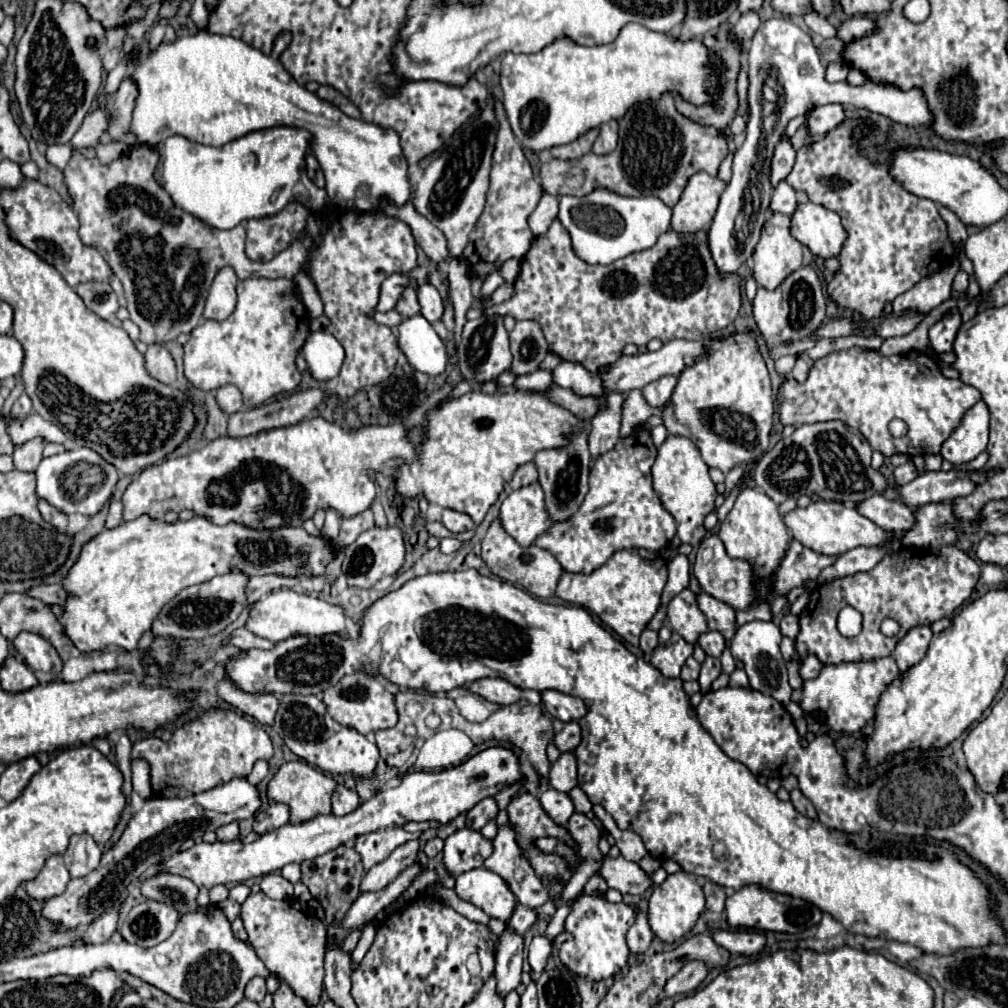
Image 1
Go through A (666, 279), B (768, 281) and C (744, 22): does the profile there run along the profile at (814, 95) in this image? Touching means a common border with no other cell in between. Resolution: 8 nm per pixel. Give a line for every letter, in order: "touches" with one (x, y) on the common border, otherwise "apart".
A: touches (713, 258)
B: touches (759, 237)
C: touches (754, 33)

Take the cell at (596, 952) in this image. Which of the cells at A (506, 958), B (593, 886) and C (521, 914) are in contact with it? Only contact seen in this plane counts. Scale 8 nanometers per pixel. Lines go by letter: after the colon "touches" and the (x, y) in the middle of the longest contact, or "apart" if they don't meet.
A: apart
B: touches (592, 893)
C: apart

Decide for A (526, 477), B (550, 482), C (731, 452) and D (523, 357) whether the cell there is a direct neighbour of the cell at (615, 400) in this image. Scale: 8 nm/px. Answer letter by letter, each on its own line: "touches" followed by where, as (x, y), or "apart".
A: apart
B: touches (587, 445)
C: apart
D: apart

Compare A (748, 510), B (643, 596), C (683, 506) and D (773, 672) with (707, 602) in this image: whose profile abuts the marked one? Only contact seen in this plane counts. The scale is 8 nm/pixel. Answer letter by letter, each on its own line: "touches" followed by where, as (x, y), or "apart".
A: touches (735, 618)
B: apart
C: apart
D: touches (732, 635)

